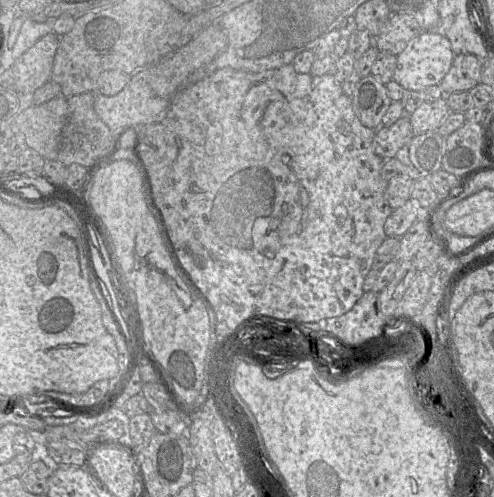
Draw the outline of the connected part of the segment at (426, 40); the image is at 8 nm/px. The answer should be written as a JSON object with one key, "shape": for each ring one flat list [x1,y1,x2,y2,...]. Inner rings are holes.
{"shape":[[424,30,397,55,393,81,406,90,423,91,441,83,449,72,454,57,450,41,439,30]]}

